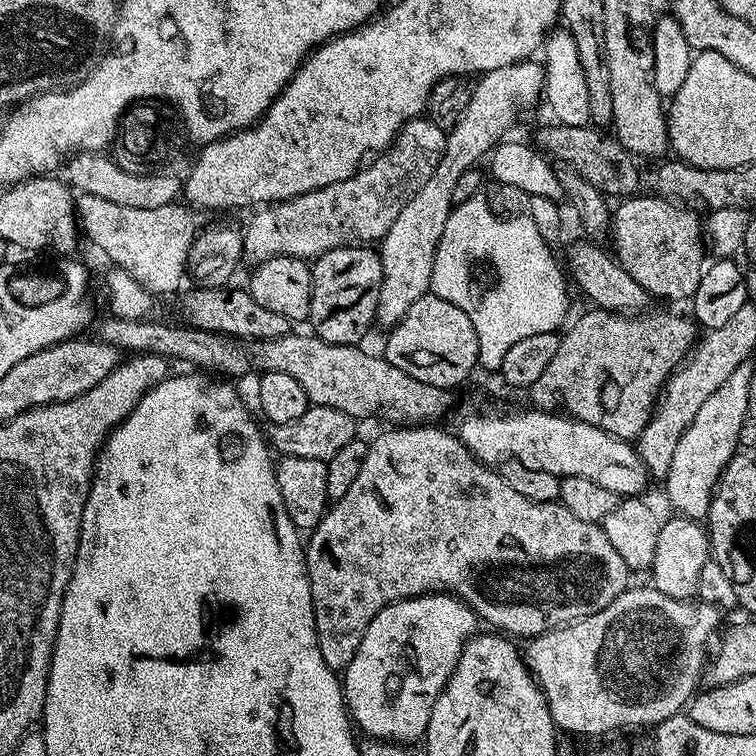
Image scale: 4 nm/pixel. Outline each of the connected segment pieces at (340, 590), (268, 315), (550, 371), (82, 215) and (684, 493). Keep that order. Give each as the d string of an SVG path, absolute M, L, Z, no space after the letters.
M396 426L393 427L393 432L384 432L376 441L373 439L368 445L368 453L362 462L362 470L358 470L358 478L354 478L354 483L350 485L350 490L346 490L346 494L342 494L342 498L329 507L328 511L324 513L324 517L316 523L316 527L311 529L309 536L312 537L309 540L307 537L306 559L308 561L308 577L310 578L310 594L312 595L312 605L314 606L314 622L316 623L316 633L318 634L318 650L322 650L322 658L326 658L326 666L330 666L333 670L343 670L350 666L350 662L362 642L362 634L366 634L366 626L370 626L370 622L374 622L374 618L382 609L399 600L409 600L415 596L427 596L430 592L447 592L453 596L460 597L465 604L470 605L483 623L485 620L486 623L493 624L496 627L493 629L499 630L512 638L517 638L516 636L531 638L533 636L541 636L544 632L551 632L554 628L562 628L565 624L571 624L574 620L581 620L584 616L598 614L598 610L606 610L606 606L610 606L610 602L614 602L614 598L621 596L630 587L630 581L628 581L630 570L626 566L626 562L622 562L622 554L618 554L618 550L614 550L614 546L610 546L610 538L606 538L606 534L600 524L582 522L582 518L578 518L570 510L566 510L566 506L559 502L535 504L530 502L530 498L522 498L522 494L518 494L518 490L513 490L501 478L499 471L493 470L489 465L477 460L466 445L460 441L459 435L452 433L451 436L450 433L443 432L442 429L436 427L440 426Z
M197 287L196 293L184 300L184 316L188 319L185 321L191 327L200 328L203 332L215 332L225 338L235 338L240 342L273 340L282 338L286 333L293 331L293 321L282 318L282 314L273 314L270 310L264 309L259 302L254 302L247 287L236 287Z
M593 307L591 311L578 317L576 325L560 336L560 345L554 353L554 359L546 365L546 371L540 375L538 382L531 386L530 395L536 403L533 405L541 412L559 413L563 410L573 420L598 426L619 440L632 442L639 438L656 411L656 402L662 395L664 383L688 359L688 353L698 339L698 328L688 316L689 321L676 312L649 311L644 314L649 316L639 316L605 312L598 307Z
M80 194L75 197L74 211L83 235L85 232L92 239L93 246L101 248L115 267L133 276L148 292L172 292L180 279L185 279L190 246L202 228L191 207L180 202L153 208L118 206L118 202L106 202L94 194Z
M751 363L738 366L738 370L734 370L734 374L730 374L730 378L726 378L726 382L722 382L722 386L718 386L718 390L714 390L714 394L710 394L706 402L702 402L702 410L698 410L694 422L690 422L690 426L678 442L677 449L674 450L674 458L670 458L668 474L663 477L662 484L668 491L669 502L676 507L675 511L681 516L688 517L689 520L700 522L707 517L712 492L720 480L722 470L730 462L730 458L737 455L740 448L740 431L746 418L746 406L750 402L750 382L754 378L752 367Z

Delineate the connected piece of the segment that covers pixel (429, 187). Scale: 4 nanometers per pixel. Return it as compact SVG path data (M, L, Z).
M535 59L518 60L510 66L490 70L479 77L477 84L471 85L472 97L466 110L451 125L446 135L446 150L430 174L426 186L402 206L402 214L394 218L394 226L379 241L378 251L382 262L382 290L376 318L379 327L391 330L404 317L406 310L418 302L418 298L429 295L432 287L434 254L446 226L446 218L454 207L451 200L454 186L464 171L475 169L479 160L489 155L497 144L509 135L512 123L520 112L541 103L544 86L544 65Z

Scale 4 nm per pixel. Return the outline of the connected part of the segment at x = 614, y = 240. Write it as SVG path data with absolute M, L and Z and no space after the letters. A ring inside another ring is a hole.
M637 194L619 201L610 216L610 245L614 259L621 268L648 291L649 297L660 300L691 301L698 290L701 273L706 267L706 240L702 235L702 216L692 206L674 200L666 200L655 194Z

